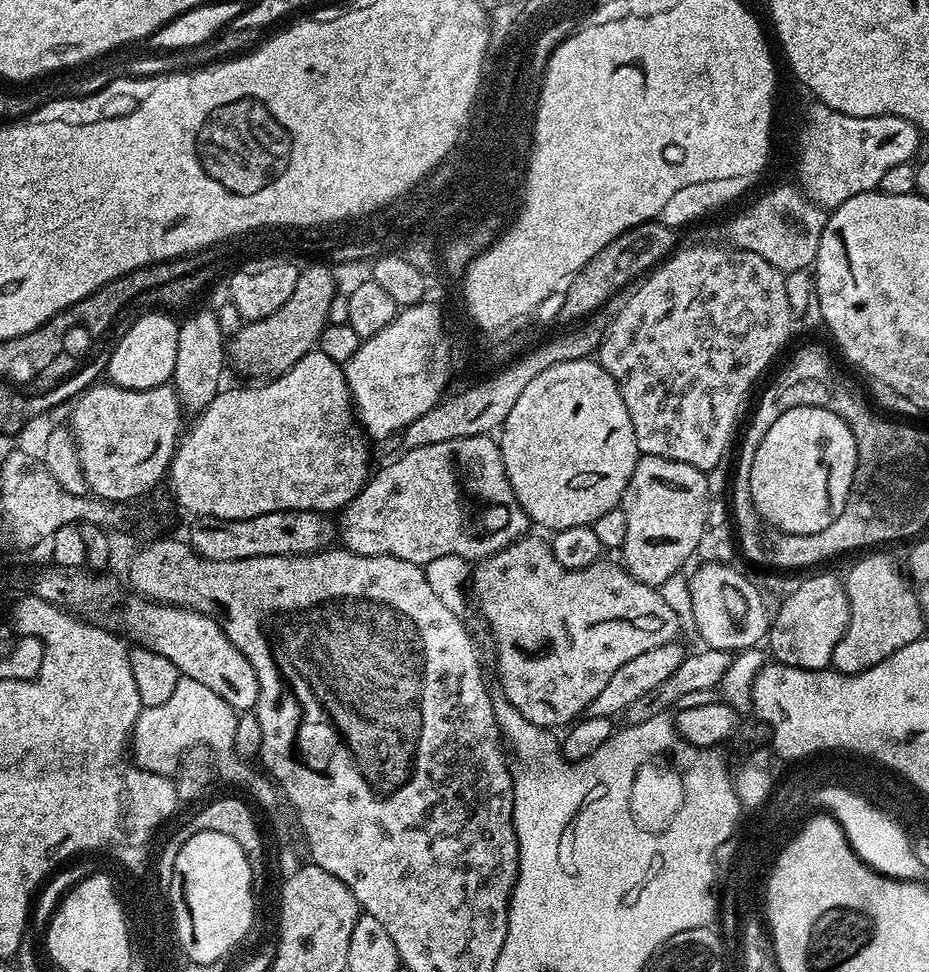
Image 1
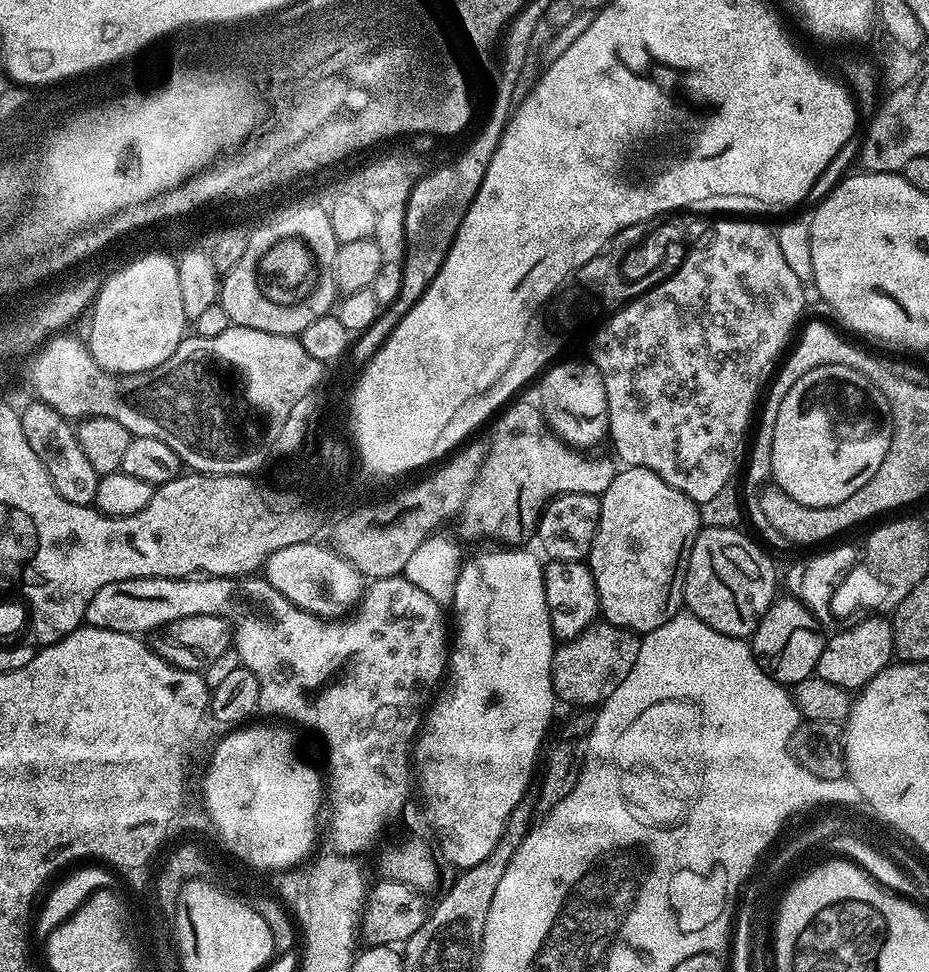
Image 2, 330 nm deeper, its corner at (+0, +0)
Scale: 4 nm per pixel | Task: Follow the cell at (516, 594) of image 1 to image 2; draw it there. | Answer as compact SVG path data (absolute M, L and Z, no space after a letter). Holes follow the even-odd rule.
M607 622L591 624L578 638L561 643L552 654L552 685L556 691L557 701L564 703L565 700L568 704L577 704L575 707L580 710L588 710L603 704L606 698L610 698L610 694L614 694L614 690L618 690L622 678L630 674L638 658L639 649L637 633L630 632L627 628L615 628Z

